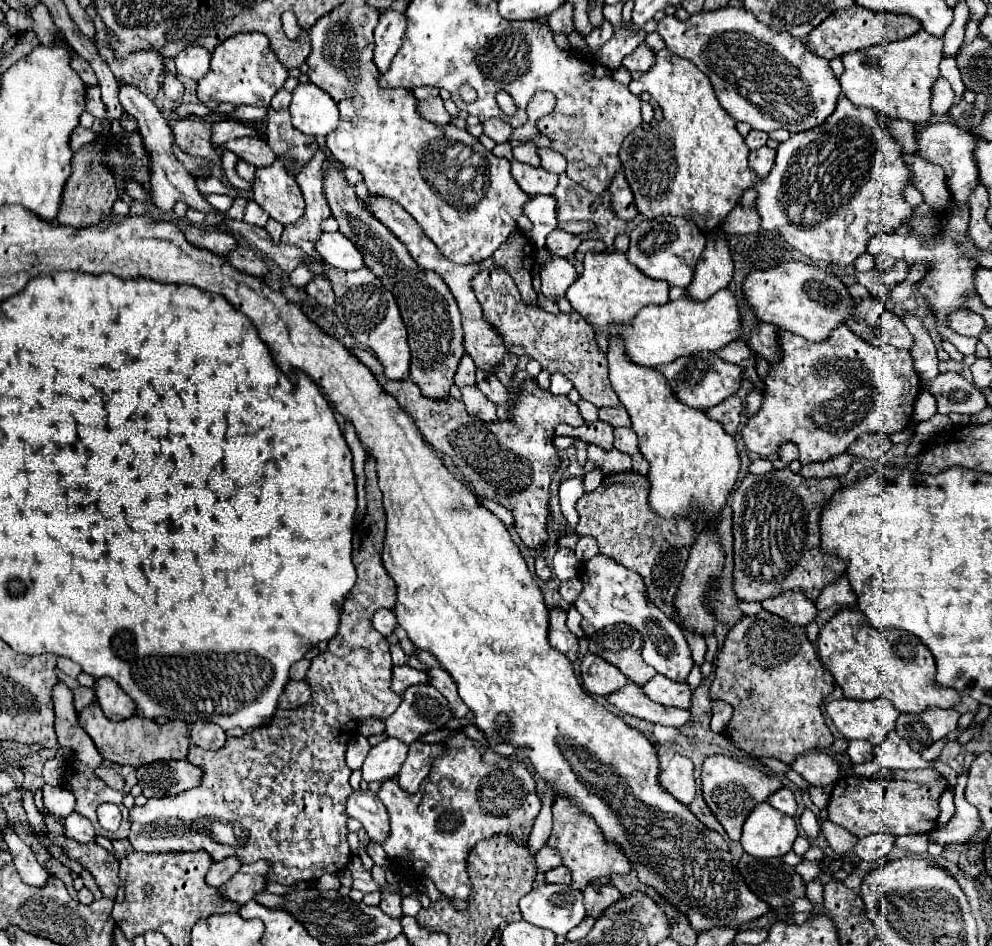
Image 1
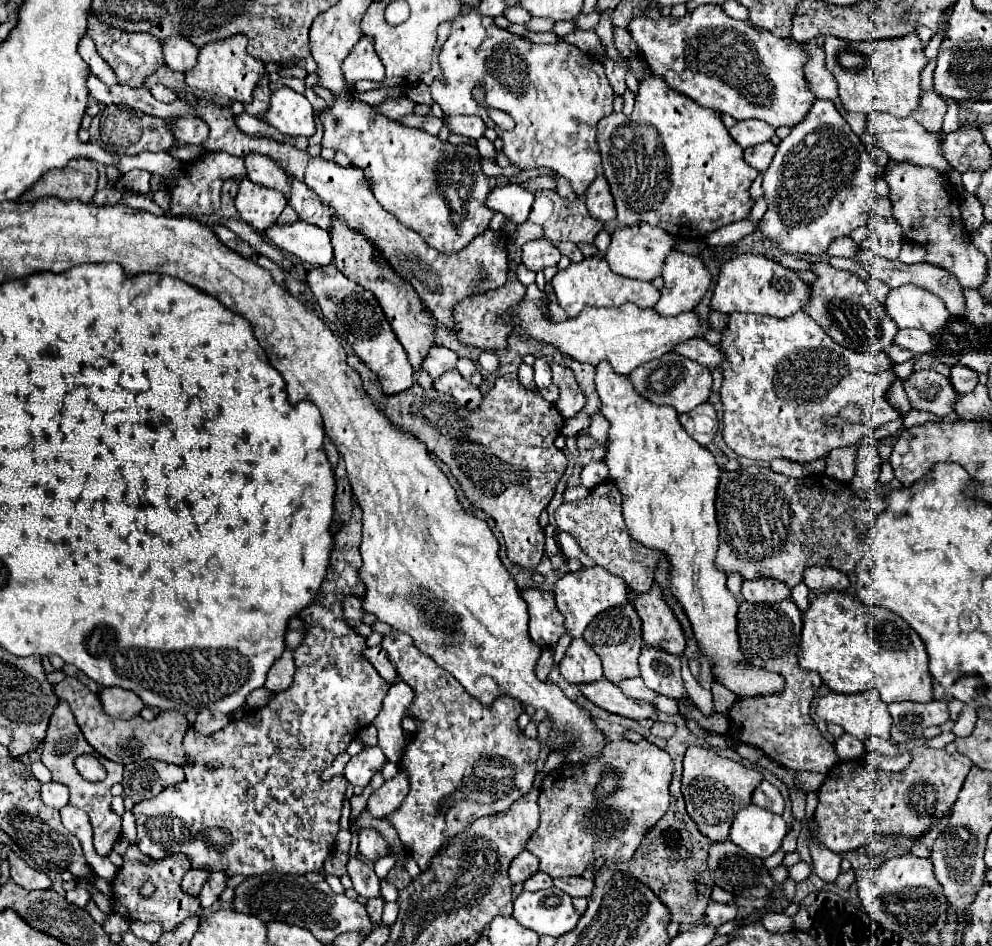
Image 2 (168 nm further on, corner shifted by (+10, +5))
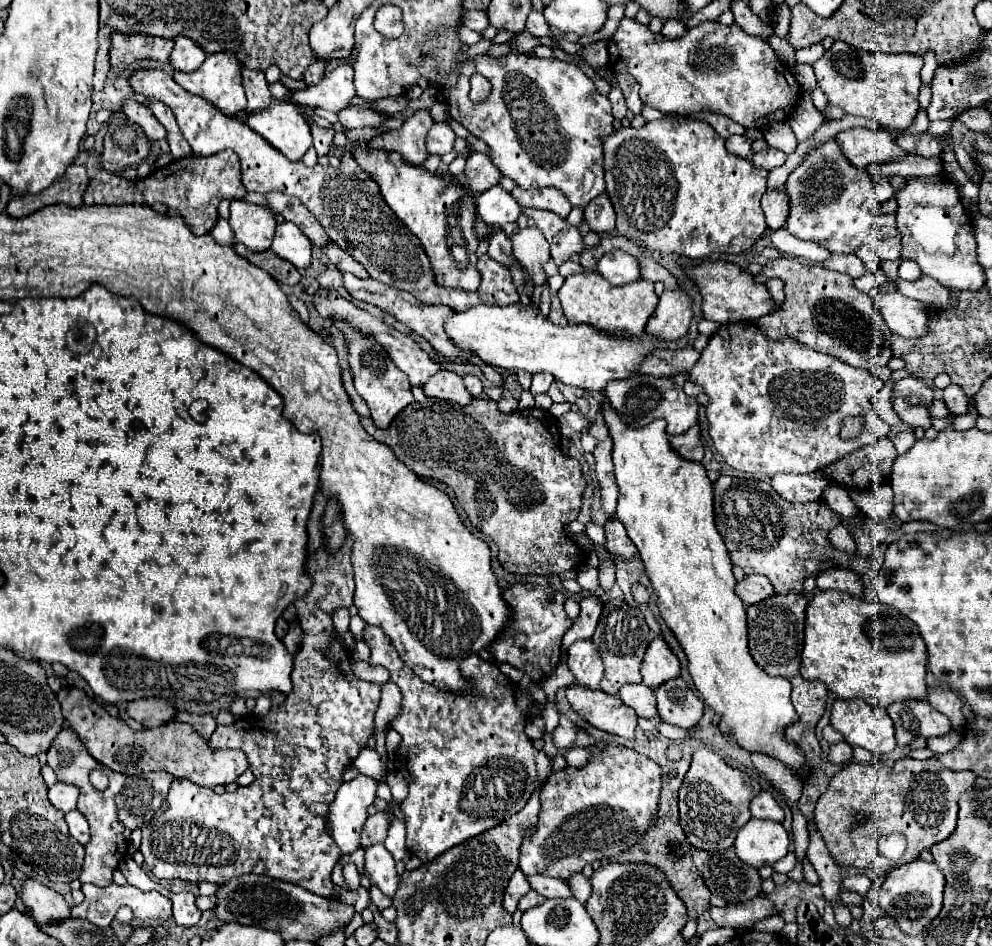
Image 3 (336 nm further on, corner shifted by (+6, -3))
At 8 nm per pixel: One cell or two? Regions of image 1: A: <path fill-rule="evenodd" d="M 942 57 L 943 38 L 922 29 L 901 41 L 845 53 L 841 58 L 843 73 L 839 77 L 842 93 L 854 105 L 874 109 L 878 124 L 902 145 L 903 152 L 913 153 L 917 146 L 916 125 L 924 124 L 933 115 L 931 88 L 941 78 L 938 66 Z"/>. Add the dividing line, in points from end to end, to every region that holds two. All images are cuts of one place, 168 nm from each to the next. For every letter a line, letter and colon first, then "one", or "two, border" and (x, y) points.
A: two, border (877, 114), (881, 113), (890, 119), (908, 120), (915, 125)

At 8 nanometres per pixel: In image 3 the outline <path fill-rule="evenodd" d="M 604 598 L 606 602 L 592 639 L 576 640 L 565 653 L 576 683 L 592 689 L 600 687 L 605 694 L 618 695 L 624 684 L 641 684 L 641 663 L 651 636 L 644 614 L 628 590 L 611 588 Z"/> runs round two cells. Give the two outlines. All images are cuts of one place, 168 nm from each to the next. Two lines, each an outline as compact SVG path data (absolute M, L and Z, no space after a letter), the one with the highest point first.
M611 588L604 598L606 602L592 635L592 643L596 645L604 665L604 676L599 683L600 690L605 694L618 695L624 684L641 684L641 663L651 643L651 636L644 614L633 596L628 594L628 590Z
M592 639L576 640L565 653L576 683L592 689L599 688L600 680L604 676L604 665Z

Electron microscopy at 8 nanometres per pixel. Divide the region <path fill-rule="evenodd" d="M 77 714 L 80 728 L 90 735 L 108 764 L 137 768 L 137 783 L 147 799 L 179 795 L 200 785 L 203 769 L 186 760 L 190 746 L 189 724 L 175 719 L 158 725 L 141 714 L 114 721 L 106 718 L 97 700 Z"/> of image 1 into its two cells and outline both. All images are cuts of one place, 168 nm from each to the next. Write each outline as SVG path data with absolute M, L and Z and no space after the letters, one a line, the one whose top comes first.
M97 700L92 701L77 714L80 728L90 735L100 755L110 765L118 764L137 768L157 761L186 760L187 758L190 746L190 725L178 719L158 725L154 720L147 719L141 714L134 714L123 721L114 721L106 718Z
M163 760L137 767L137 783L147 799L179 795L198 787L203 769L188 760Z

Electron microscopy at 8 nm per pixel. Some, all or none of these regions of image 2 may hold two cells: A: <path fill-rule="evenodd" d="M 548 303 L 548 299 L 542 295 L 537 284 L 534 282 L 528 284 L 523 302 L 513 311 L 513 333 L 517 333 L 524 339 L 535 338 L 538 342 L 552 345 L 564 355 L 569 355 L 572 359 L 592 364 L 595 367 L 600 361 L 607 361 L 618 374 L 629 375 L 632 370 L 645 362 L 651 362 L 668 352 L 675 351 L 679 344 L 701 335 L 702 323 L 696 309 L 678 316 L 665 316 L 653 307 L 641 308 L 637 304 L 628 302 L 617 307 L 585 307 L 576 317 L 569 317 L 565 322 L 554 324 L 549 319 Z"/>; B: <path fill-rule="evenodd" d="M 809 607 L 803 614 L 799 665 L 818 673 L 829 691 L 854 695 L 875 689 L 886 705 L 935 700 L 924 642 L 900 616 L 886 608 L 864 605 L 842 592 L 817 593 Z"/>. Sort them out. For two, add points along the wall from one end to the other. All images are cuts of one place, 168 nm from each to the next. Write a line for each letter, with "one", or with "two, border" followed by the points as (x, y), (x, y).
A: one
B: one

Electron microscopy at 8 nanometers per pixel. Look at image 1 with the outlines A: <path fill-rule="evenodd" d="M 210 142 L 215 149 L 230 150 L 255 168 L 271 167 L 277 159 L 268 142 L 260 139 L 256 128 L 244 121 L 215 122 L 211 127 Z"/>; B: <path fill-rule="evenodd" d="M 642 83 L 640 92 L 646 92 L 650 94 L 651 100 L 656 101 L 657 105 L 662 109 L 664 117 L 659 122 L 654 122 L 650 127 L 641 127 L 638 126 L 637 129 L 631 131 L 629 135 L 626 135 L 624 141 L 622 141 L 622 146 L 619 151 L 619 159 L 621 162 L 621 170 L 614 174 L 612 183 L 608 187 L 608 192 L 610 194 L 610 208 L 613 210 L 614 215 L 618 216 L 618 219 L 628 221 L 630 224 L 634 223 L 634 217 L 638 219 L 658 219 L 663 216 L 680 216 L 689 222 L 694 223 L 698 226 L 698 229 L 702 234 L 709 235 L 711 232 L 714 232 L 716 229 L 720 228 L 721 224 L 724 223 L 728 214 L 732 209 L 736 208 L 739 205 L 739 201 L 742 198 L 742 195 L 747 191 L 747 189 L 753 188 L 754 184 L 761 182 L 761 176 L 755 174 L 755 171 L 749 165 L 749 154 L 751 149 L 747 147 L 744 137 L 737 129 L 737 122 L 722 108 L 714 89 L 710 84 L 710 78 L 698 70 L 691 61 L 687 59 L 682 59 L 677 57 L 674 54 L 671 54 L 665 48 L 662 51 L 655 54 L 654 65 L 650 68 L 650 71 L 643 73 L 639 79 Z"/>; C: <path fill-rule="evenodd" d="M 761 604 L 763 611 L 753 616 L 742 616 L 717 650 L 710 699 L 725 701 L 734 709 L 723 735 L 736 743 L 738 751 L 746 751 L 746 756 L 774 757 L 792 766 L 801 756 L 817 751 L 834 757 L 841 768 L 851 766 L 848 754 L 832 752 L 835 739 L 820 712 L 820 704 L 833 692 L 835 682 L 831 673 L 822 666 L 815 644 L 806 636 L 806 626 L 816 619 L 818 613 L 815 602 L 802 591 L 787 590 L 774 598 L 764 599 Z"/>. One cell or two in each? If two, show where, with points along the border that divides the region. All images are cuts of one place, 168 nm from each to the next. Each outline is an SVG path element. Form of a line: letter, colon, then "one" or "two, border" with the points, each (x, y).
A: two, border (258, 137), (255, 135), (241, 136), (230, 140), (224, 147)
B: two, border (620, 170), (623, 172), (629, 189), (633, 194), (634, 206), (639, 216)
C: two, border (763, 610), (773, 612), (804, 628)

